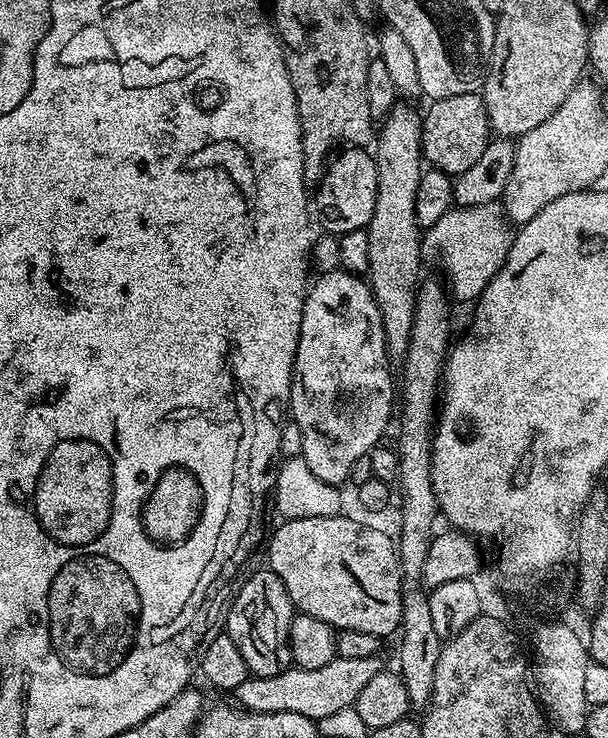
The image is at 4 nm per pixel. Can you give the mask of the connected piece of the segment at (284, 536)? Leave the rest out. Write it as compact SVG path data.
M341 514L338 516L327 516L326 518L298 518L297 520L284 520L280 522L280 525L276 528L276 533L269 535L266 540L266 548L268 544L268 564L267 567L274 573L279 580L282 582L282 586L286 586L286 594L292 599L292 606L293 609L297 613L306 615L306 616L313 616L314 618L322 618L322 622L326 622L330 627L337 629L337 630L363 630L365 634L374 634L375 636L381 638L387 638L388 635L395 633L397 629L400 627L400 615L402 614L402 577L400 574L400 558L398 555L398 548L397 545L394 543L393 537L392 540L390 537L387 536L386 533L383 532L380 528L371 528L368 524L359 524L356 520L351 520L347 514Z

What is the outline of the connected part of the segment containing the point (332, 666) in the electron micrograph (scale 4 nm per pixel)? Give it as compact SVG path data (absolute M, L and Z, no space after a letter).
M342 658L326 662L326 666L318 666L318 670L306 670L295 666L285 667L283 672L273 676L252 676L242 686L234 689L235 703L241 709L250 712L285 712L286 714L302 714L313 722L322 718L330 718L330 714L338 714L338 710L353 707L366 682L374 678L382 670L380 658Z

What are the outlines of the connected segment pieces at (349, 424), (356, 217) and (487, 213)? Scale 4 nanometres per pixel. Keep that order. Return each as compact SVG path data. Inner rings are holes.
M347 270L325 272L319 277L321 280L309 287L304 297L304 313L302 314L302 330L298 338L298 350L294 358L294 370L292 371L292 398L290 401L290 416L302 430L304 441L302 442L302 455L304 460L322 478L322 482L340 486L348 480L352 464L358 462L358 458L369 455L372 449L381 443L380 435L388 428L388 419L394 416L394 384L392 388L392 372L388 358L388 347L384 337L384 323L382 314L378 310L376 300L372 297L372 290L367 279L361 278L357 273Z
M348 146L328 164L320 189L314 192L314 212L324 223L323 231L328 234L359 232L367 229L374 214L374 202L378 190L378 166L375 155L360 146Z
M493 202L469 208L450 208L423 233L421 245L425 249L431 248L437 256L448 276L451 295L455 299L457 296L460 300L475 301L506 262L513 239L514 232L503 207Z

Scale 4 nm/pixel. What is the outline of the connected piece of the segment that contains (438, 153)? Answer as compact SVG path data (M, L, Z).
M480 92L454 94L454 98L434 100L427 106L428 113L423 113L420 130L423 159L431 167L447 172L453 178L461 176L474 166L474 162L478 162L478 158L482 158L482 150L486 150L490 139L484 97Z

